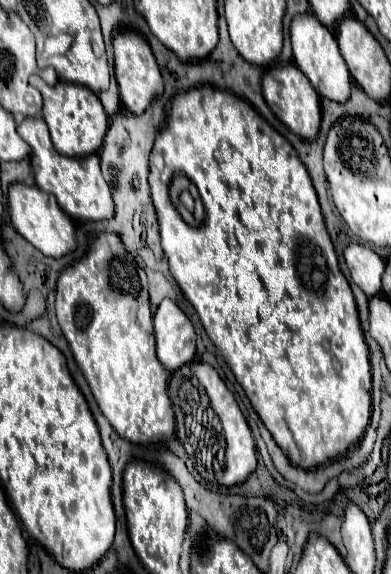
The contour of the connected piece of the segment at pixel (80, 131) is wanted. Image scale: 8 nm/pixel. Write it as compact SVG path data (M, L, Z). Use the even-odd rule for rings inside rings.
M39 82L37 88L43 94L43 118L49 126L51 140L57 152L71 158L83 158L87 154L99 152L109 124L99 98L89 88L71 82L59 82L55 86L47 86Z

